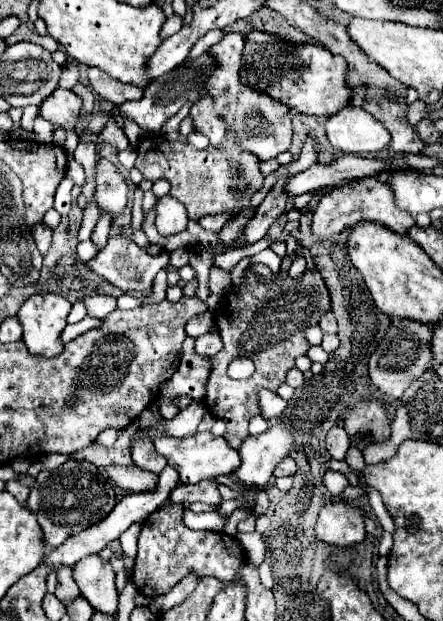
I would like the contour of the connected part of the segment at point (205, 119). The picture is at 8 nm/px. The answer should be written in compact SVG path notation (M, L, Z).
M226 33L222 37L220 43L212 45L208 49L208 53L212 55L212 59L216 61L216 69L208 75L208 81L204 81L204 85L208 85L208 97L200 97L200 101L196 101L196 105L192 105L190 115L194 119L194 129L202 131L208 139L210 145L218 147L226 135L226 125L234 125L236 127L236 141L244 151L254 153L256 157L260 157L260 161L268 161L278 157L282 151L288 151L290 147L290 139L292 139L292 125L290 125L290 109L286 109L286 105L282 105L280 101L268 97L266 93L258 93L254 89L248 89L246 85L240 83L240 61L242 61L242 49L244 49L244 37L240 33Z

